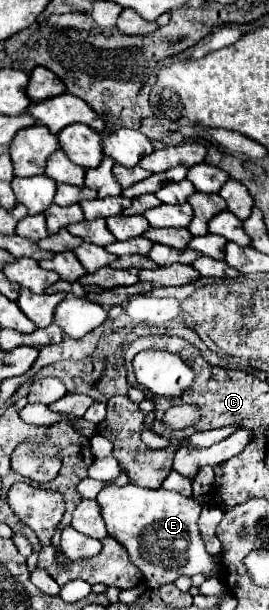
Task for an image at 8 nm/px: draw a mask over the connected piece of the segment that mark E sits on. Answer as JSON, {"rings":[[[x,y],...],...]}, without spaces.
{"rings":[[[110,484],[98,494],[96,500],[102,508],[108,536],[118,540],[128,550],[132,564],[140,568],[148,588],[160,588],[162,584],[176,582],[180,576],[216,576],[218,566],[206,552],[202,534],[196,524],[202,510],[202,504],[196,500],[174,492],[140,488],[134,484],[120,488]]]}

